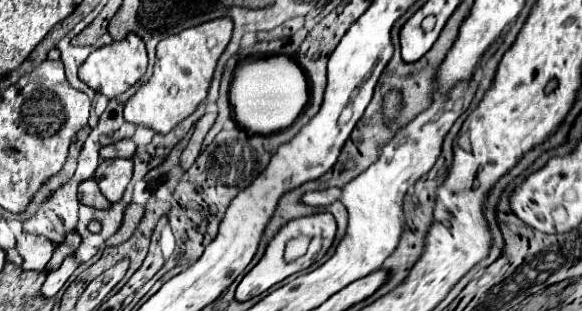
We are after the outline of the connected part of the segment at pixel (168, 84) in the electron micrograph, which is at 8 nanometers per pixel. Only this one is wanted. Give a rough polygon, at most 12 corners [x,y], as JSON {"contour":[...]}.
{"contour":[[221,16],[163,38],[125,120],[165,134],[207,96]]}

